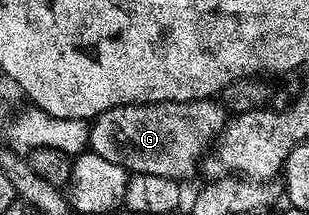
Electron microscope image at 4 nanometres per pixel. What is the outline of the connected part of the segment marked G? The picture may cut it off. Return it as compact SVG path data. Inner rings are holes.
M207 100L189 102L132 102L129 106L114 106L96 114L90 123L90 153L101 156L123 167L131 174L156 174L166 178L184 180L191 174L195 161L207 150L207 141L215 134L215 118L211 115L212 103Z

